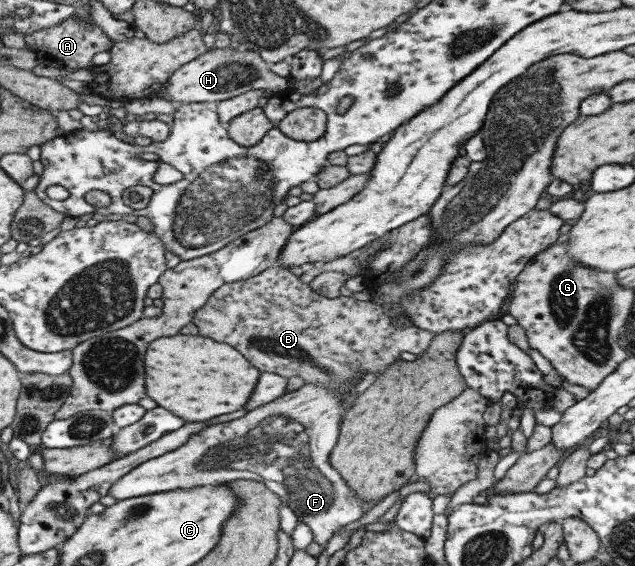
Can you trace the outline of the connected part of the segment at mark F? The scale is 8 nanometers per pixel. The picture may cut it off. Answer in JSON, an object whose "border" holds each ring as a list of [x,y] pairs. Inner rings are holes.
{"border":[[[367,372],[351,388],[327,388],[317,382],[304,384],[249,411],[241,419],[208,426],[170,453],[137,465],[113,482],[107,493],[119,501],[177,488],[256,480],[289,506],[297,521],[309,526],[313,542],[324,547],[335,531],[362,517],[370,506],[357,499],[351,487],[328,465],[328,456],[339,436],[340,415],[349,408],[349,395],[365,391],[375,377],[377,373]],[[221,469],[249,471],[257,477],[227,477]]]}

